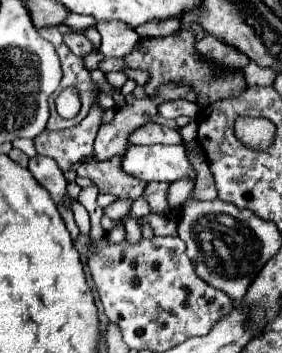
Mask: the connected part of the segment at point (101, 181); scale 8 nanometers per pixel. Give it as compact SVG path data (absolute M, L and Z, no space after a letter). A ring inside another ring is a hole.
M111 158L105 162L97 160L87 160L83 162L75 172L79 176L87 176L93 180L93 184L99 188L101 194L113 194L115 198L127 198L127 200L137 200L147 186L147 182L127 176L121 168L121 158Z

